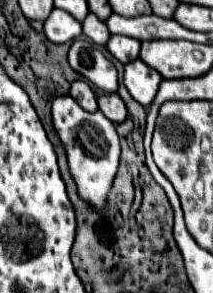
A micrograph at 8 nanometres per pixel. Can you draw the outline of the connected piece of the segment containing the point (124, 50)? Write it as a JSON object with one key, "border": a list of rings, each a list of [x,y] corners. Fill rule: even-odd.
{"border":[[[112,36],[106,44],[106,48],[112,52],[114,58],[118,58],[122,64],[128,64],[136,58],[140,58],[140,40],[128,38],[128,36]]]}

